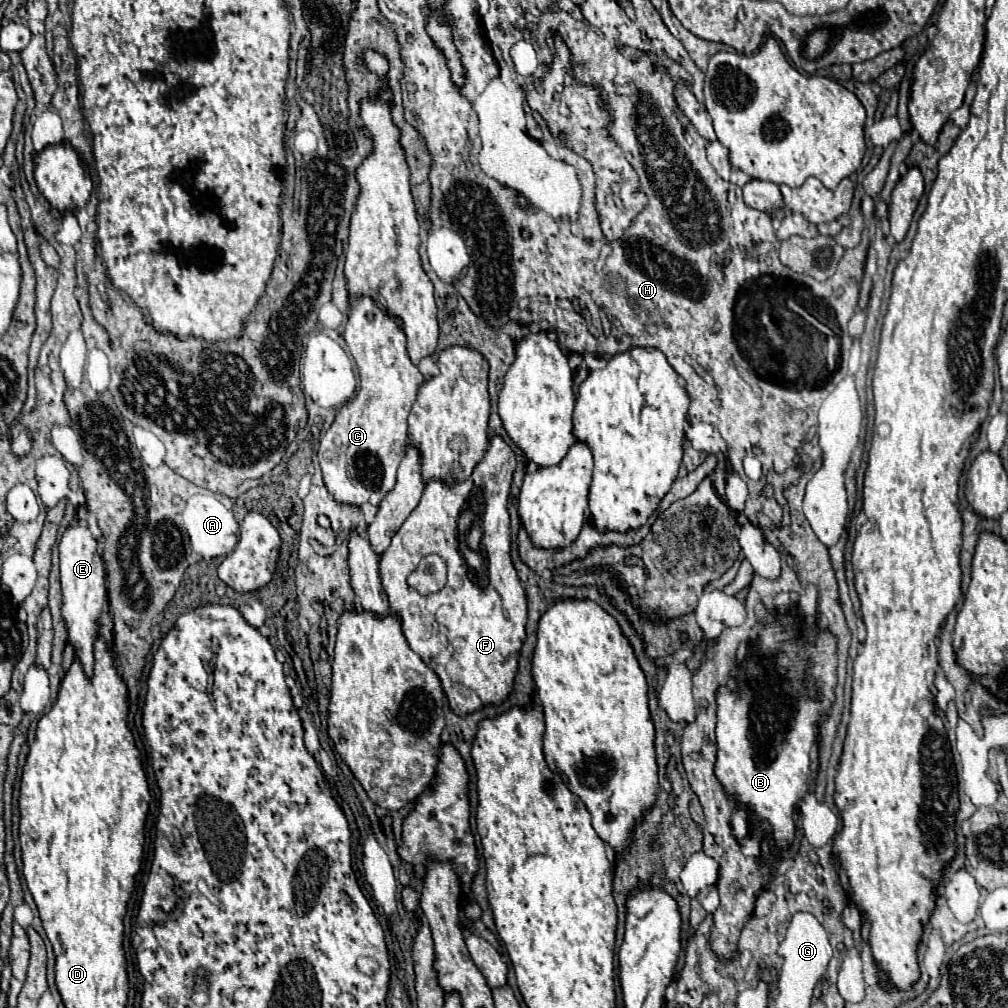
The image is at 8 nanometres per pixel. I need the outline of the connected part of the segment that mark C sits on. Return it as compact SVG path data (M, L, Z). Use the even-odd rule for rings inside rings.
M369 297L353 299L349 303L349 321L347 321L347 329L343 337L359 369L359 379L361 379L359 391L345 407L341 407L329 431L321 437L317 457L323 471L325 487L337 503L351 505L351 507L361 507L363 503L371 503L373 507L379 507L383 497L393 489L399 463L405 457L407 417L409 417L411 405L415 403L417 391L423 383L423 375L409 359L409 353L405 349L405 335L399 329L397 321L385 315L383 311L379 311Z

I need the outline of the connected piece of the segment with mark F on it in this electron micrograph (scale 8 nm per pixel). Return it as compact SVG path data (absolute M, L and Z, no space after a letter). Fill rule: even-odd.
M497 437L489 443L483 461L475 467L469 481L457 483L453 487L445 487L445 483L437 481L427 483L419 505L395 533L389 549L381 555L379 561L379 577L387 593L389 609L393 611L393 615L399 617L407 645L439 677L449 707L459 717L467 717L483 709L485 705L501 705L509 697L517 673L517 661L525 641L525 591L509 555L511 535L507 501L515 463L517 461L513 449L507 447L501 437ZM429 553L437 553L445 559L447 585L431 597L413 597L413 587L409 587L407 577L417 567L419 559Z

